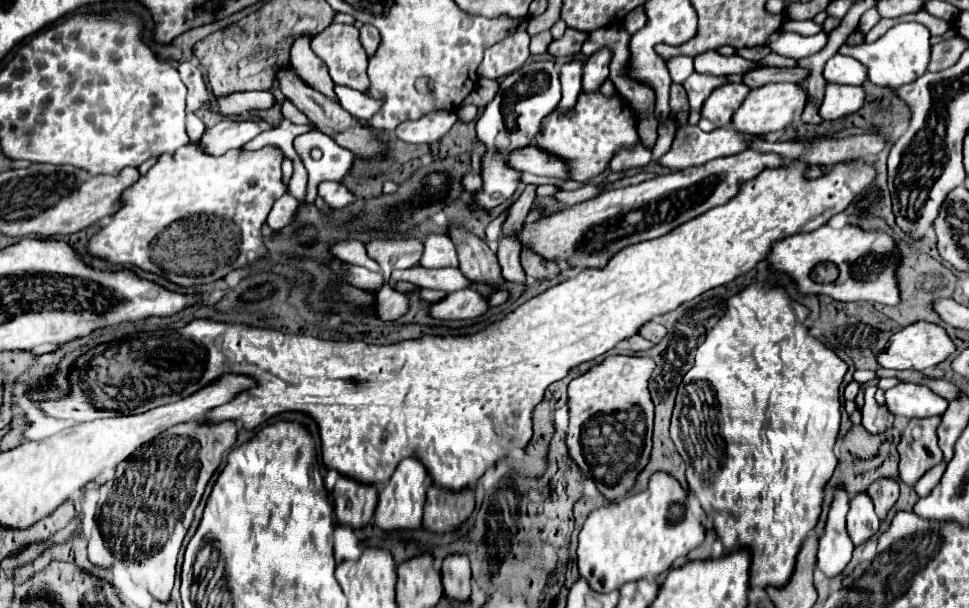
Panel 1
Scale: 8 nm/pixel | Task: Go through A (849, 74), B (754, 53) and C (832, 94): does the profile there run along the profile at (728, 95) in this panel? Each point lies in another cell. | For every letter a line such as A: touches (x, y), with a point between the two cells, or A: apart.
A: apart
B: apart
C: apart

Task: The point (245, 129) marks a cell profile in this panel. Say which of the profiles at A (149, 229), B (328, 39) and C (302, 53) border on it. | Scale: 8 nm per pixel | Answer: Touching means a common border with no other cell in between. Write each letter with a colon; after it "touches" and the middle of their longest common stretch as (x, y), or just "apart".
A: touches (216, 155)
B: apart
C: apart

